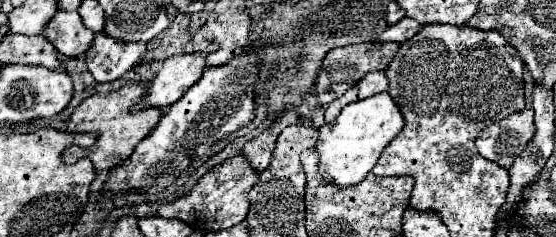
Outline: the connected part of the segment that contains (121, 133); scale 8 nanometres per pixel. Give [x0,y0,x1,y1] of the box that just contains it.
[65,84,161,174]

